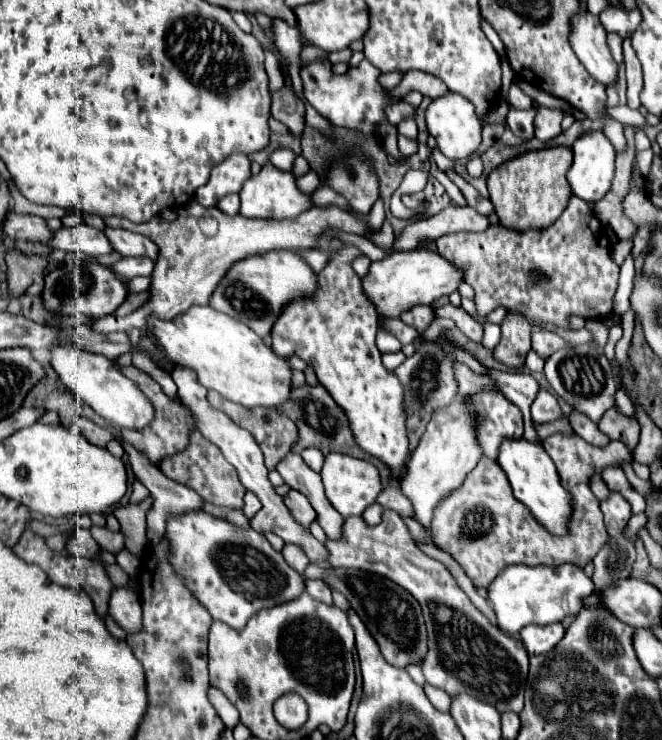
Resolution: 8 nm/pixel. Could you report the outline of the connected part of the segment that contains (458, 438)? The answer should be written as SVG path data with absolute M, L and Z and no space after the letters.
M456 399L432 415L418 447L410 453L406 471L400 479L400 489L414 507L414 521L418 521L424 529L430 529L436 507L454 491L454 487L460 487L468 471L472 471L482 457L474 429L476 419L470 415L468 405L464 405L462 399Z

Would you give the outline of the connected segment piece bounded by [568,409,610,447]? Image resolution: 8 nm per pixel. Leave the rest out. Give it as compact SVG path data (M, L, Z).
M576 409L570 411L568 421L574 427L576 435L582 437L584 441L588 441L590 445L598 445L600 447L600 445L606 445L610 441L608 435L598 429L598 423L592 423L592 419L588 419L586 415L580 415L580 411L576 411Z

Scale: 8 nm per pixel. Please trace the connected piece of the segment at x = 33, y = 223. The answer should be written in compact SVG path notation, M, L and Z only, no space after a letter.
M10 213L2 225L2 231L14 241L34 241L42 245L50 245L54 231L48 229L46 219L34 215L18 215Z

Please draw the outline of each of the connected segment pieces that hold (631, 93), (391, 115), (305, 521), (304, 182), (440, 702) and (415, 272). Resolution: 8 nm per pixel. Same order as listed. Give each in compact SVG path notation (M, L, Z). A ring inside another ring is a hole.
M626 37L624 41L624 65L626 65L626 77L628 77L628 107L630 109L638 109L640 107L640 91L642 91L642 69L640 69L640 61L630 45L630 37Z
M398 101L386 109L386 117L388 117L388 121L392 121L392 125L398 125L404 119L416 119L416 111L418 109L414 105L410 105L406 101Z
M290 491L290 493L284 497L284 503L286 503L286 507L290 509L290 513L294 515L294 519L296 519L302 527L308 529L308 527L316 521L316 511L312 509L312 505L308 503L308 499L306 499L302 493Z
M310 169L304 177L298 177L298 187L304 191L304 193L312 193L314 189L320 187L320 175L318 171Z
M424 685L424 691L426 691L428 699L432 701L432 705L438 707L440 711L448 711L448 707L452 705L452 697L450 697L446 691L436 689L436 687L432 687L432 685Z
M428 249L414 251L398 251L388 255L386 259L374 261L370 271L362 277L362 287L368 299L374 303L380 317L398 319L404 311L410 311L416 305L430 305L442 295L450 295L458 289L462 281L460 271L450 265L442 255Z

